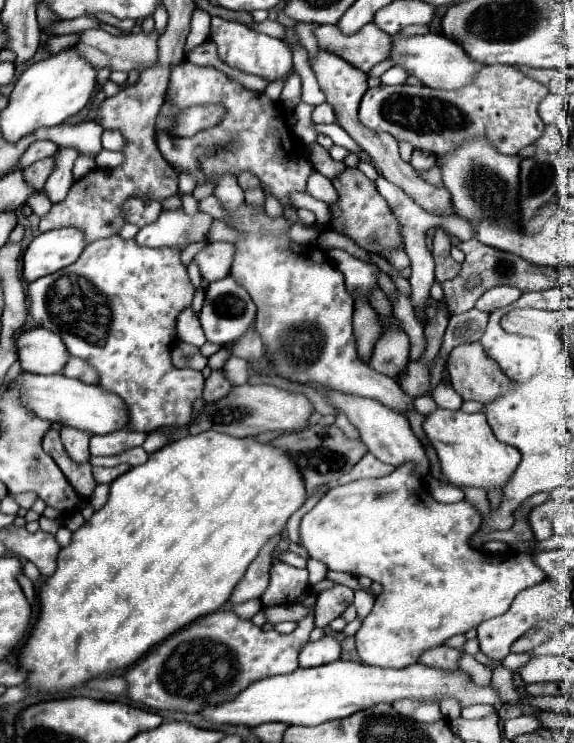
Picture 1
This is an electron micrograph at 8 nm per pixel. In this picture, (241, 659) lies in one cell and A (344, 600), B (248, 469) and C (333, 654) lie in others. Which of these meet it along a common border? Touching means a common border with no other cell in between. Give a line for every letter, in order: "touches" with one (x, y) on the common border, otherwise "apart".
A: touches (314, 615)
B: touches (171, 634)
C: touches (299, 652)

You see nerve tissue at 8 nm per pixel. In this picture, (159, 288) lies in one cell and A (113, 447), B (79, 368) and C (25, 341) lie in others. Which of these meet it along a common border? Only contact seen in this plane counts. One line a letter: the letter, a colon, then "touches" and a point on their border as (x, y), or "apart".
A: touches (135, 430)
B: touches (89, 363)
C: touches (60, 338)

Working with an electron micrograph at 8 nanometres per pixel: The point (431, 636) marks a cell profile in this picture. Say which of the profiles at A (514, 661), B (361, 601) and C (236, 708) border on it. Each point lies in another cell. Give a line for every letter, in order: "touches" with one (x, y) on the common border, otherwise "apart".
A: apart
B: touches (371, 608)
C: touches (387, 667)

